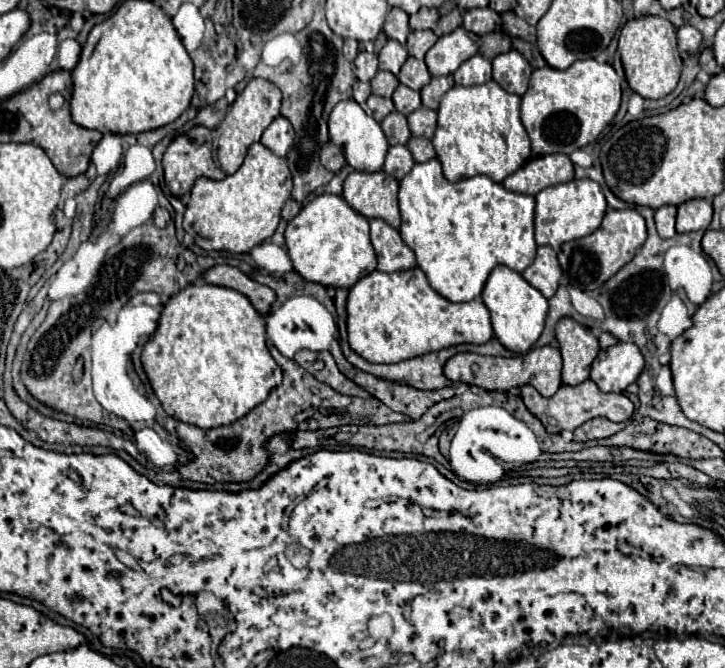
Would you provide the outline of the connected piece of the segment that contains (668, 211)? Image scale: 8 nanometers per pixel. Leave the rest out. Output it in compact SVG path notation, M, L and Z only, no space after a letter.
M664 205L660 209L656 209L656 229L660 237L674 237L676 229L674 229L674 221L676 221L676 207L674 205Z

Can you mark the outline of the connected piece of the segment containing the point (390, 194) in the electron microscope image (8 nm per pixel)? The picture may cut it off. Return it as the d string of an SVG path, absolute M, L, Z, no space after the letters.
M354 171L346 177L344 181L344 201L356 209L360 215L368 217L368 219L384 219L388 225L392 225L394 229L400 227L400 211L398 211L398 181L394 177L390 177L384 171L376 171L376 173L364 173L364 171Z

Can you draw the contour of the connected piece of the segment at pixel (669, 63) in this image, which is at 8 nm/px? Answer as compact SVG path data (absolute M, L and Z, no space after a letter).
M636 17L628 21L620 31L618 53L620 53L628 85L634 93L644 99L662 99L666 97L678 83L683 60L679 55L676 27L664 17Z

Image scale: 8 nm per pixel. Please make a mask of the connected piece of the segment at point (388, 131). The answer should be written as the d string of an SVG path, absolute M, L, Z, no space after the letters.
M398 111L384 117L384 121L380 125L382 125L382 131L384 131L390 145L398 145L398 143L404 145L410 139L410 129L406 123L406 117Z

